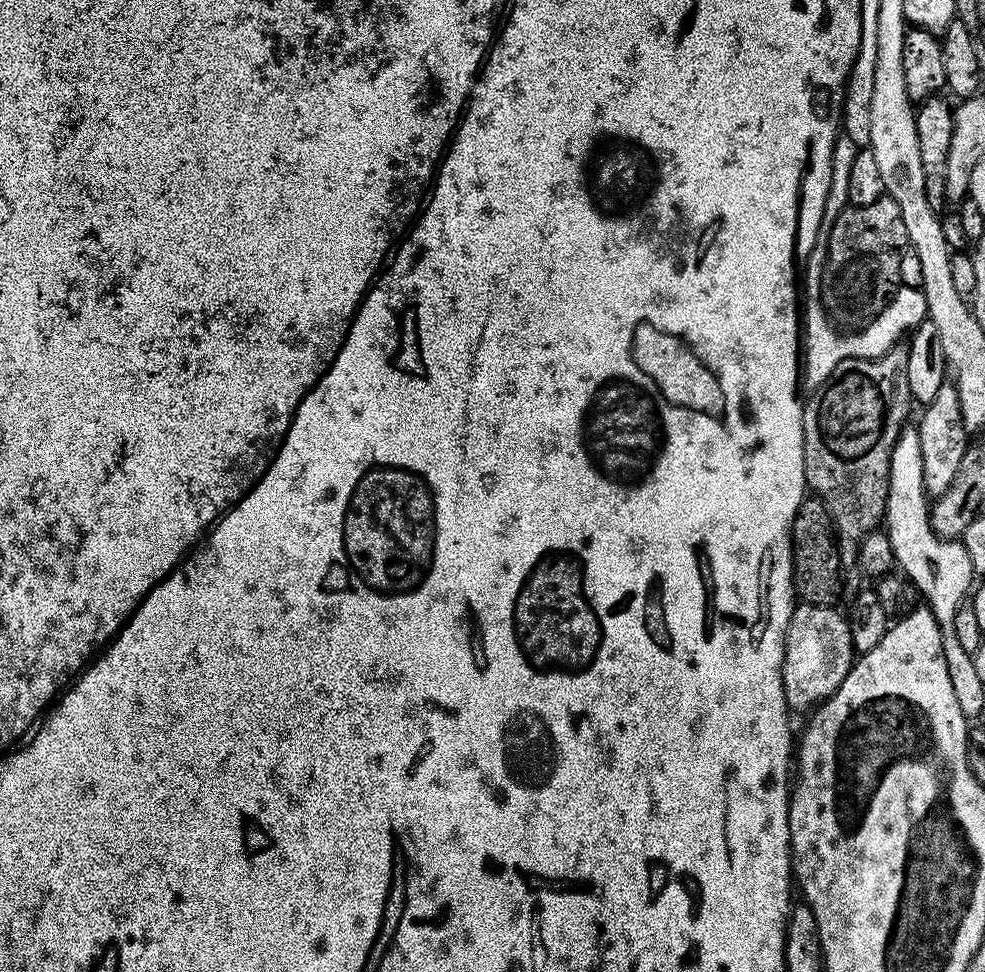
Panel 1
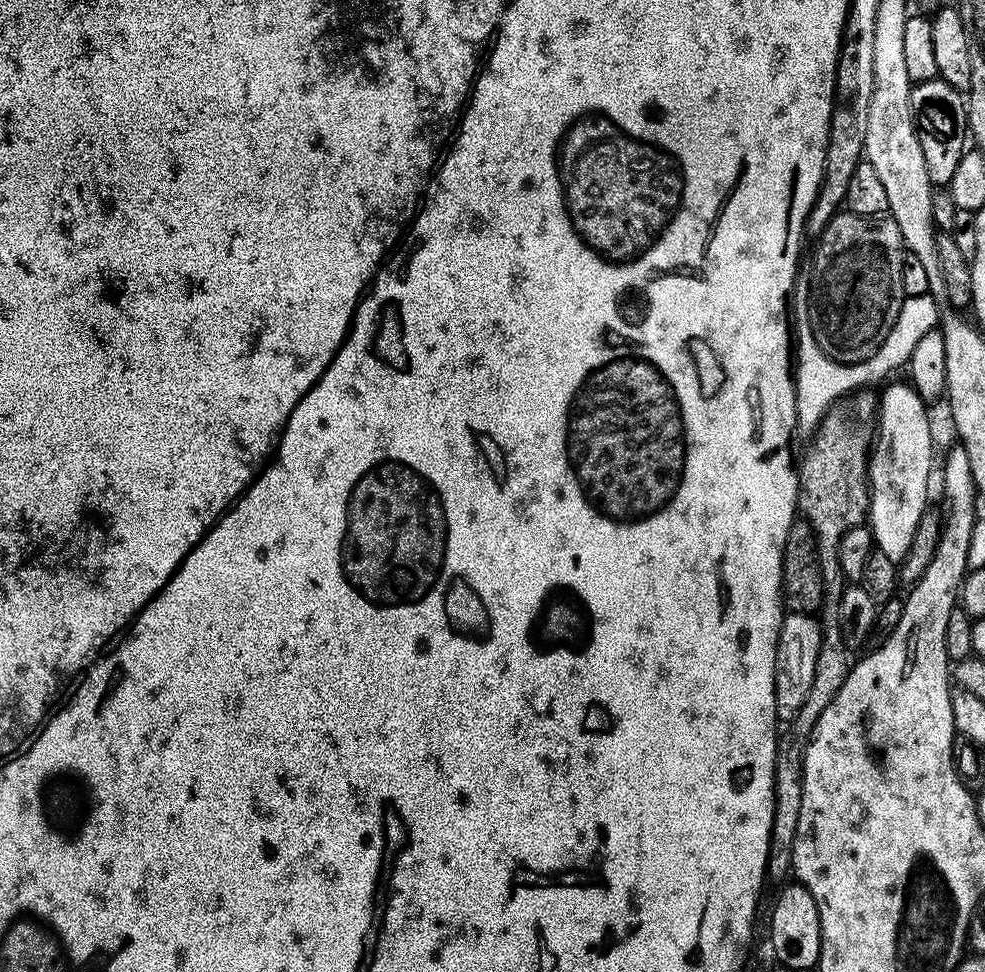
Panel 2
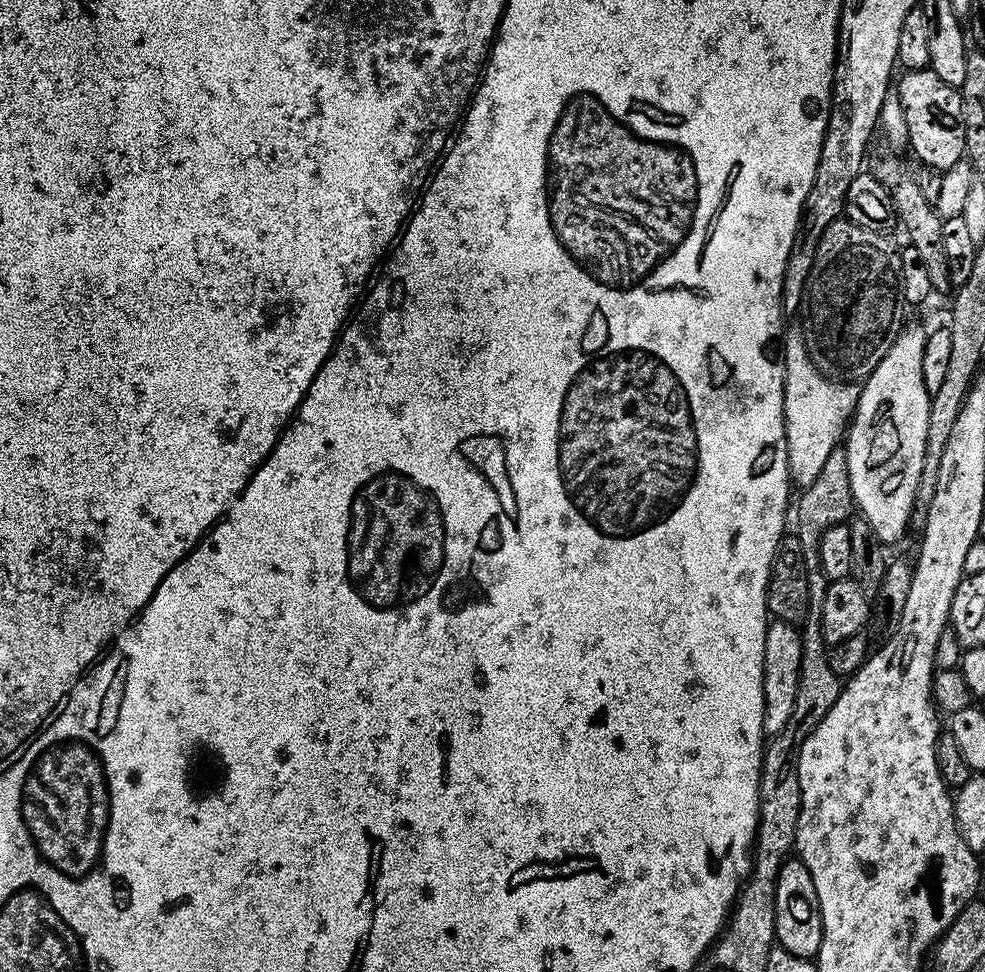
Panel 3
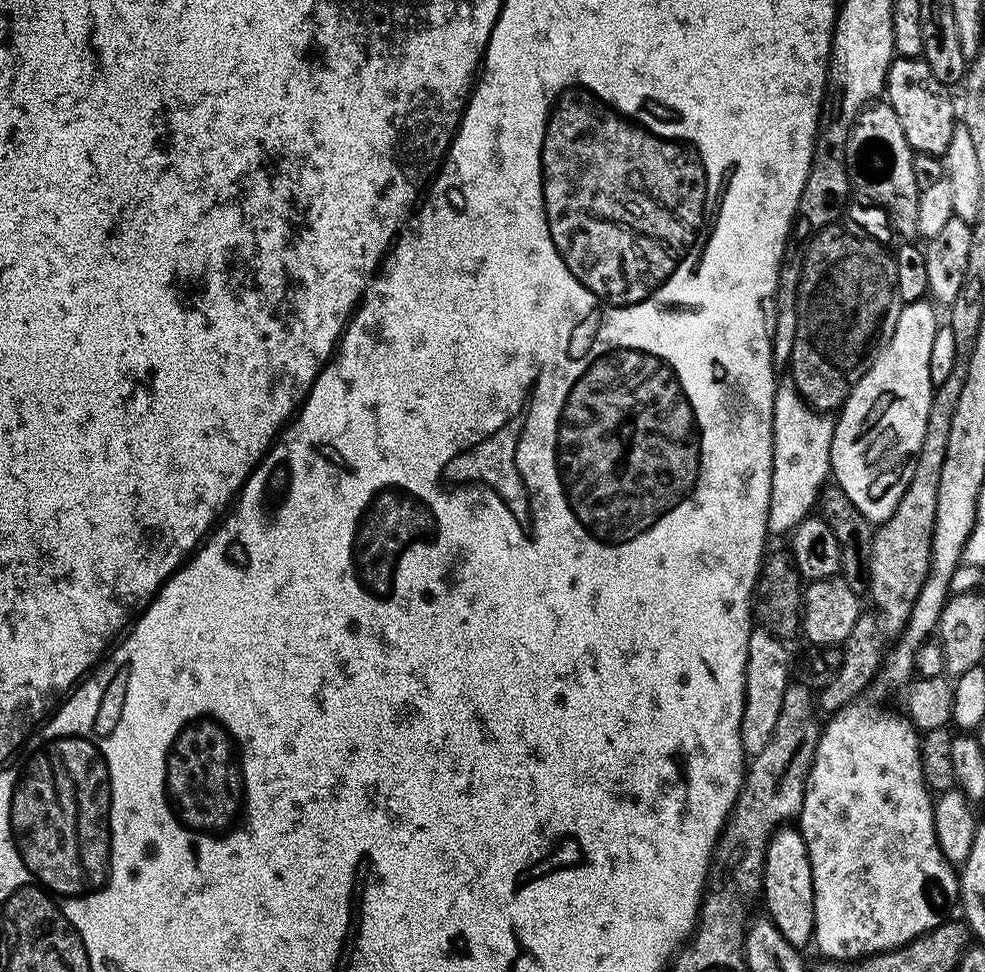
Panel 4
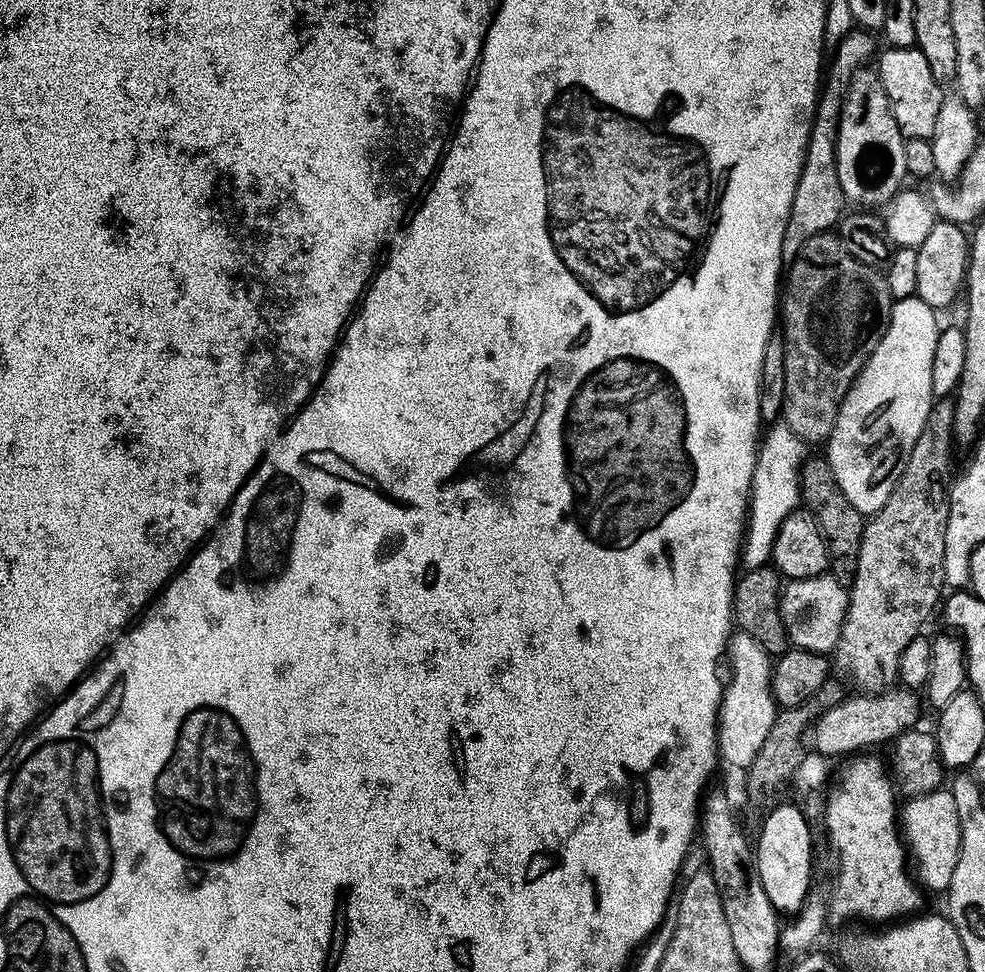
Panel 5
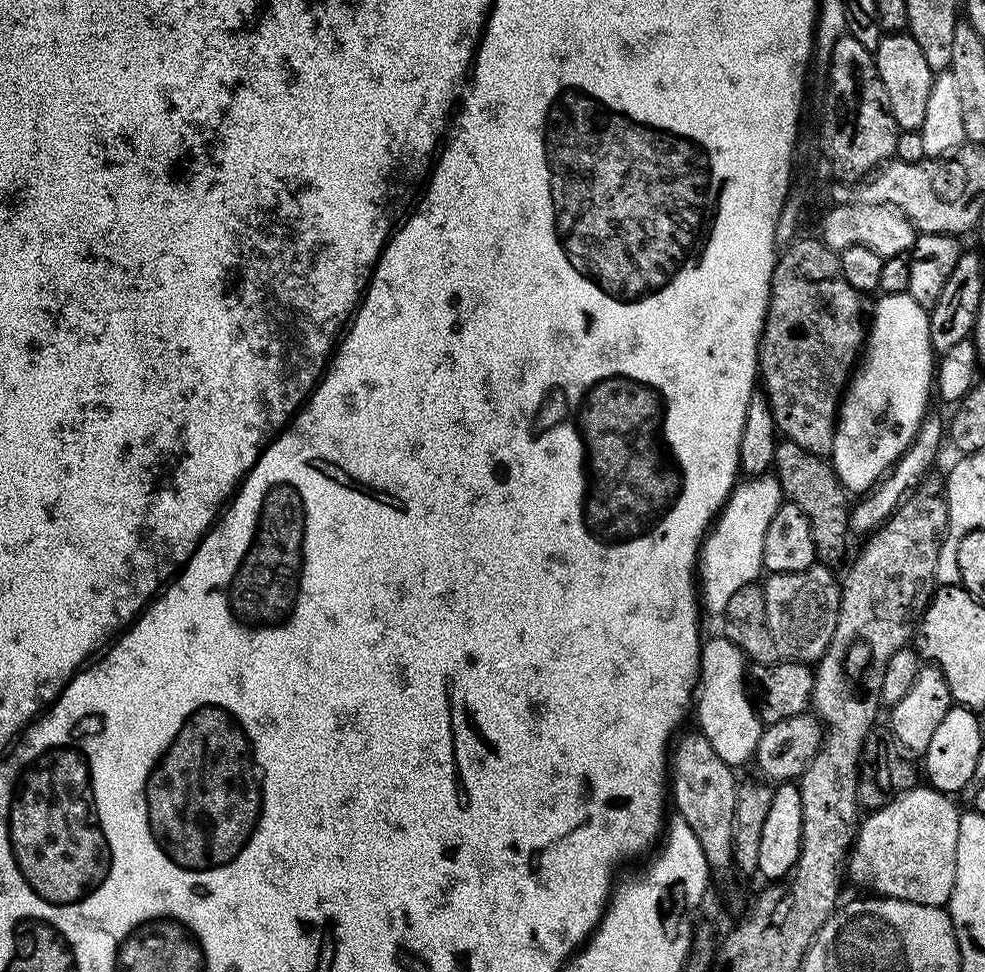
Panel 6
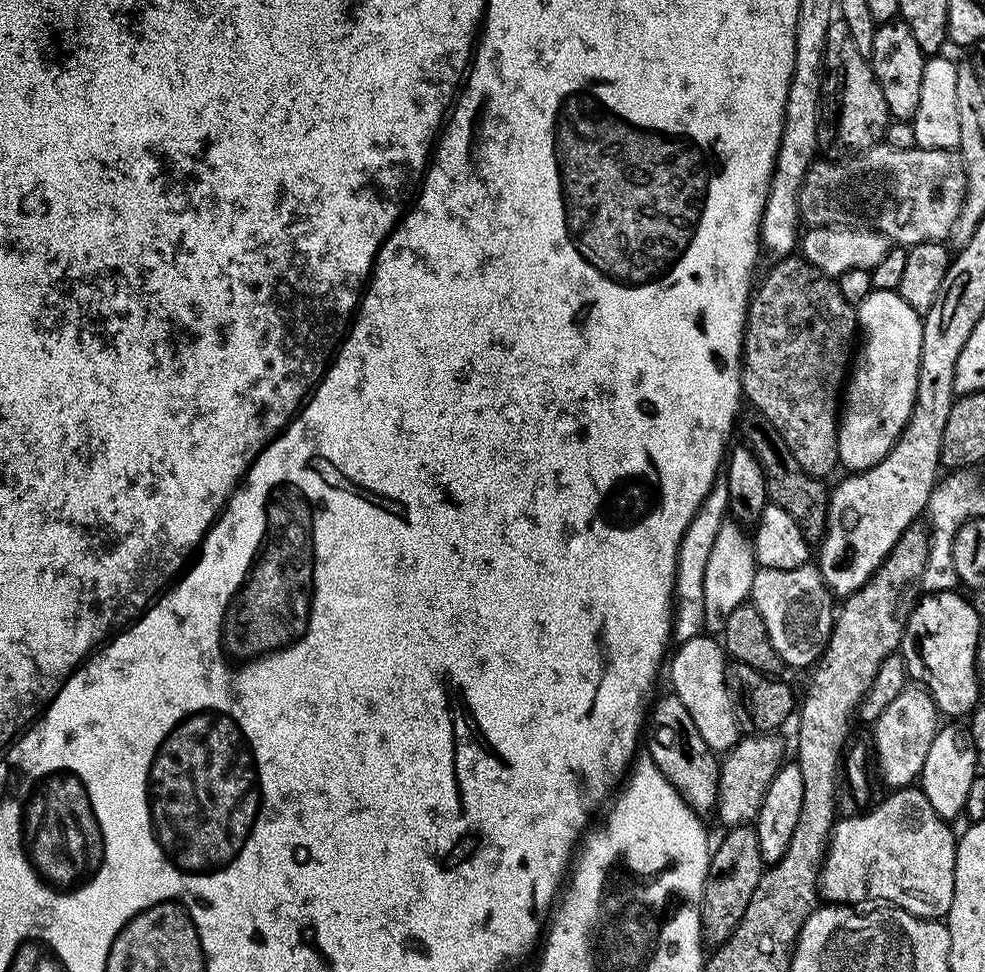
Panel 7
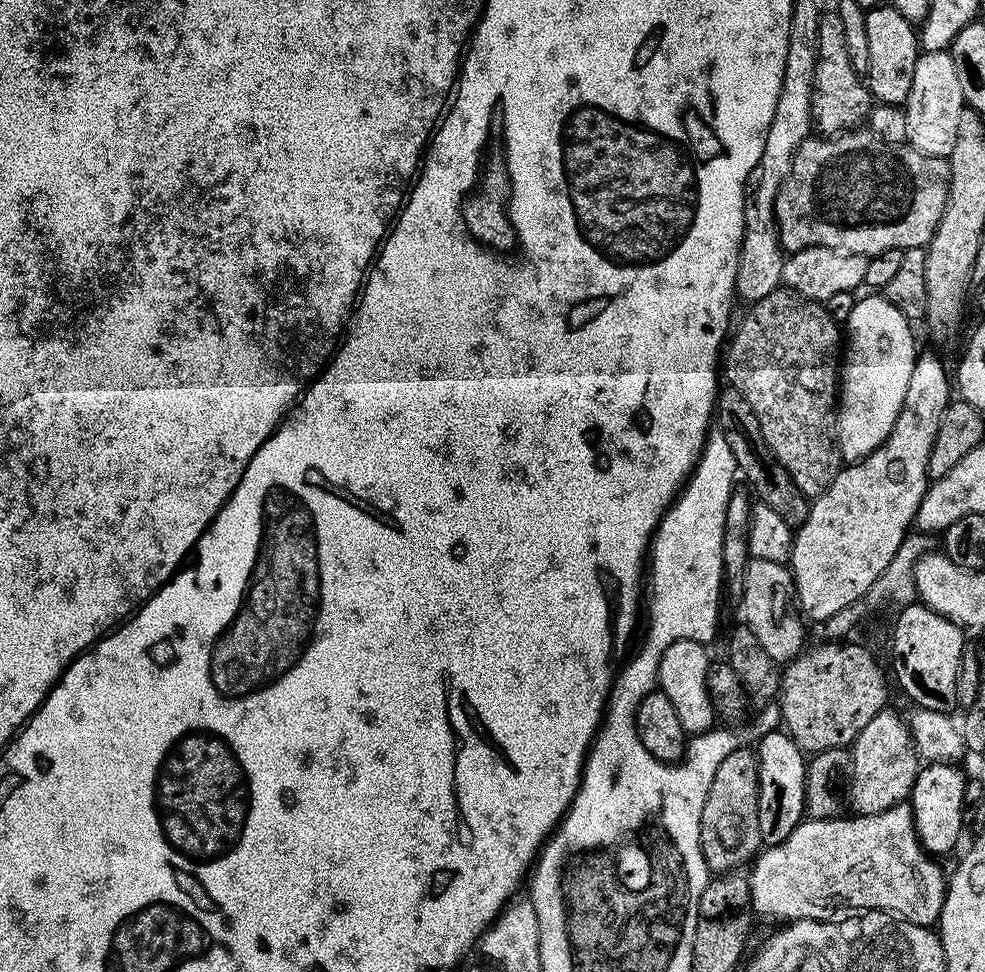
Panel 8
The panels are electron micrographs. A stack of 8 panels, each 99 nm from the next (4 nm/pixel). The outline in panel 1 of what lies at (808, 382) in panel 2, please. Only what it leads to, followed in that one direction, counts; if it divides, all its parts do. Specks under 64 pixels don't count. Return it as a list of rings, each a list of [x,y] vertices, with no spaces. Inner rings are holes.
[[[837,135],[832,147],[832,177],[826,194],[826,202],[822,210],[822,222],[818,226],[818,238],[814,242],[811,252],[807,253],[808,273],[803,273],[802,284],[808,287],[809,308],[802,312],[802,376],[809,380],[812,386],[824,383],[826,377],[832,373],[838,362],[847,360],[877,360],[882,354],[886,354],[892,348],[901,343],[900,340],[911,333],[919,324],[923,324],[928,307],[924,293],[918,288],[905,288],[903,286],[892,293],[888,305],[859,330],[852,330],[849,336],[843,336],[834,327],[833,321],[820,303],[820,279],[824,273],[824,263],[828,257],[828,235],[844,208],[849,207],[848,195],[850,194],[850,165],[853,164],[857,154],[857,146],[846,135]]]

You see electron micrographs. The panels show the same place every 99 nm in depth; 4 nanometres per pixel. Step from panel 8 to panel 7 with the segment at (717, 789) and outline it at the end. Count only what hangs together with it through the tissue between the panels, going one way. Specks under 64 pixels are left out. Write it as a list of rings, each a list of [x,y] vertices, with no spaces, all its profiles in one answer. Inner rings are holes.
[[[774,732],[745,735],[723,755],[720,762],[719,794],[714,811],[724,824],[723,827],[731,828],[755,821],[766,790],[786,758],[784,742],[778,736],[780,735]]]

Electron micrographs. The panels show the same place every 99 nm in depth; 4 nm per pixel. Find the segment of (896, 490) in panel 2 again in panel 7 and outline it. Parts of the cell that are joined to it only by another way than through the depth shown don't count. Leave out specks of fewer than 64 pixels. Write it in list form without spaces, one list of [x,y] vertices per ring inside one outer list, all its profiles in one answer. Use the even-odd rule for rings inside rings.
[[[873,290],[858,306],[858,332],[864,335],[864,345],[859,345],[858,355],[850,368],[846,387],[842,392],[842,407],[838,412],[838,454],[840,464],[848,467],[849,473],[865,472],[872,468],[896,445],[896,439],[908,425],[918,390],[918,362],[922,354],[921,313],[915,312],[900,296],[899,291]]]

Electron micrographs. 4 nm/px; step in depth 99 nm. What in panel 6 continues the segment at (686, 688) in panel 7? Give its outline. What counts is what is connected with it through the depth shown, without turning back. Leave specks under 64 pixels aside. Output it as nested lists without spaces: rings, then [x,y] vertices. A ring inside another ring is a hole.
[[[716,634],[703,641],[700,645],[700,674],[698,677],[698,691],[694,696],[694,720],[698,725],[698,731],[705,736],[706,741],[714,748],[718,757],[723,762],[731,766],[739,766],[753,759],[756,754],[756,747],[759,744],[759,738],[762,731],[762,721],[753,697],[748,697],[748,688],[744,685],[744,676],[746,680],[746,670],[744,674],[744,664],[746,657],[734,642],[730,642],[723,634]]]

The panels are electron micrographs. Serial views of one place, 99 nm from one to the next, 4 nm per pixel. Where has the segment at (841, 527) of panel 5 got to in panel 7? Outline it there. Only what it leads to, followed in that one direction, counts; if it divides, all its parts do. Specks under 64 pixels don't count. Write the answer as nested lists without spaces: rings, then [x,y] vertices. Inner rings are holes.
[[[752,410],[749,413],[744,422],[741,421],[738,430],[739,433],[741,430],[741,439],[748,444],[766,474],[769,501],[782,506],[798,522],[810,546],[817,545],[824,539],[825,526],[828,524],[829,489],[827,486],[825,488],[825,483],[819,477],[806,474],[798,466],[785,440],[761,412]]]

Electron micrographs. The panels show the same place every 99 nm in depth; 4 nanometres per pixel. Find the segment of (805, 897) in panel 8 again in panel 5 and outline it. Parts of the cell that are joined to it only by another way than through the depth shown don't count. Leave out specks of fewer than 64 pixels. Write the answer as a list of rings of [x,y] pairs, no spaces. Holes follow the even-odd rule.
[[[941,790],[925,796],[913,796],[902,808],[902,836],[914,861],[914,876],[925,889],[947,893],[958,866],[962,830],[958,822],[958,806],[954,806],[951,791]]]

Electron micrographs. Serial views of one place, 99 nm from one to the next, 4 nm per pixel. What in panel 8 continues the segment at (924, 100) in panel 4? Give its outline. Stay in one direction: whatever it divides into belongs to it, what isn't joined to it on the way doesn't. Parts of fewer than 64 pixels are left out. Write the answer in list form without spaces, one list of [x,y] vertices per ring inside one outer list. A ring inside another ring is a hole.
[[[881,3],[878,8],[869,8],[863,13],[864,43],[868,46],[868,70],[866,73],[866,85],[871,93],[871,99],[881,104],[895,104],[903,106],[908,103],[910,86],[914,82],[914,66],[918,62],[922,51],[918,39],[917,29],[891,3]]]

